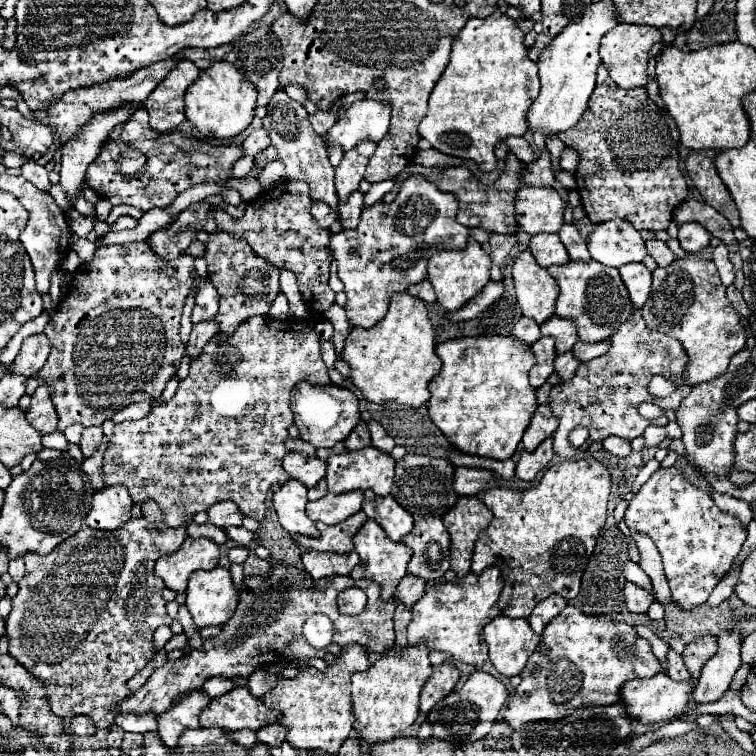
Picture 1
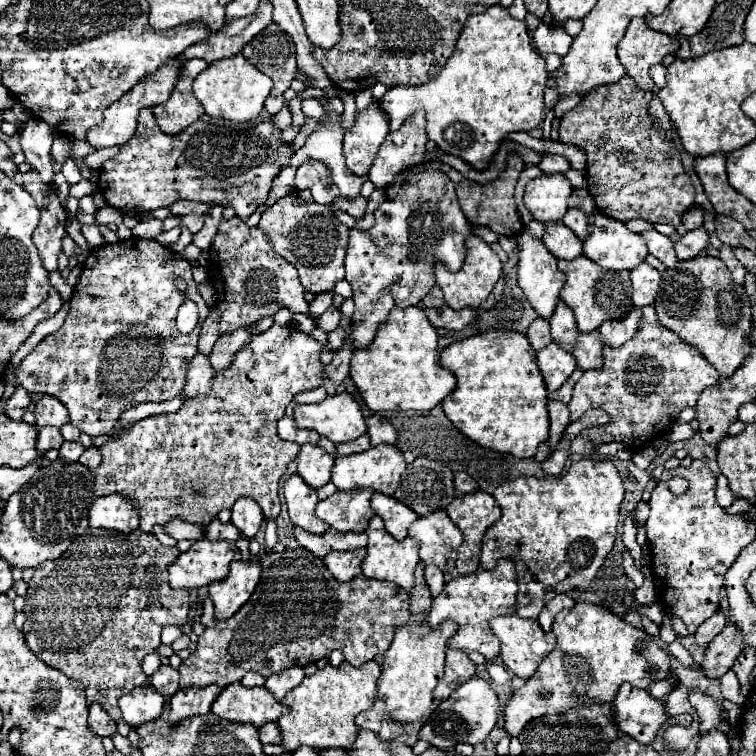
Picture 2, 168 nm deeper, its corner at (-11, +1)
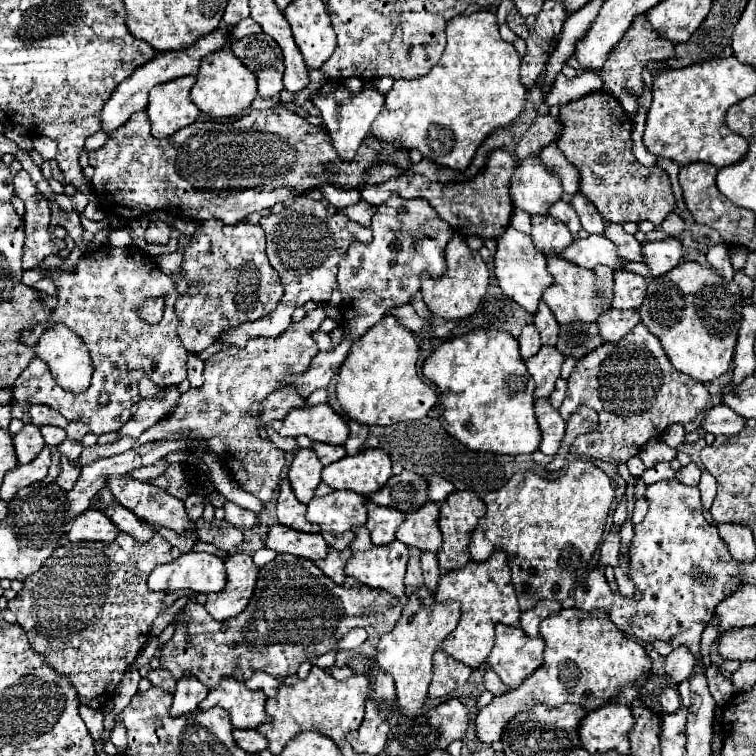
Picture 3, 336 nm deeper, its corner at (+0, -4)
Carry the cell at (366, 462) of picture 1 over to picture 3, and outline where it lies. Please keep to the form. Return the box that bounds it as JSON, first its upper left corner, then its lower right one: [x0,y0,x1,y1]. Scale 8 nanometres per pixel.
[323,449,391,497]

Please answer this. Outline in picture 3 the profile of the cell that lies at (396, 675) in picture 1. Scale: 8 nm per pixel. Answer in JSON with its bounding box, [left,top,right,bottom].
[375,587,461,715]

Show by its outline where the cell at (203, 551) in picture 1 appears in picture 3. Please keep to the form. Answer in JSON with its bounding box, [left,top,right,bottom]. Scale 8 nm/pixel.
[149,553,225,593]

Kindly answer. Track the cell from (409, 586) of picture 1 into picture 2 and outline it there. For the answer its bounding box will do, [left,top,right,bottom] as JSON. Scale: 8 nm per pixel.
[426,566,444,596]

